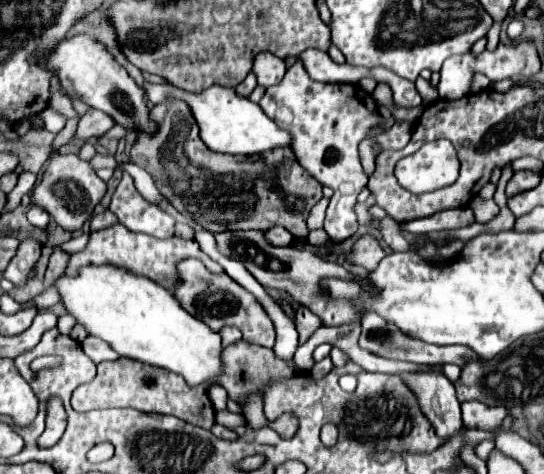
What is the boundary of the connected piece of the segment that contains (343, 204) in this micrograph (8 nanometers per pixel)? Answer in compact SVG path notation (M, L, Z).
M296 60L280 84L266 90L260 108L280 128L292 134L292 150L298 162L324 186L334 190L326 212L326 226L330 240L344 242L358 232L354 212L356 196L366 186L368 176L360 164L358 144L376 128L384 126L384 118L376 108L376 100L356 84L322 84L310 80L302 60Z

